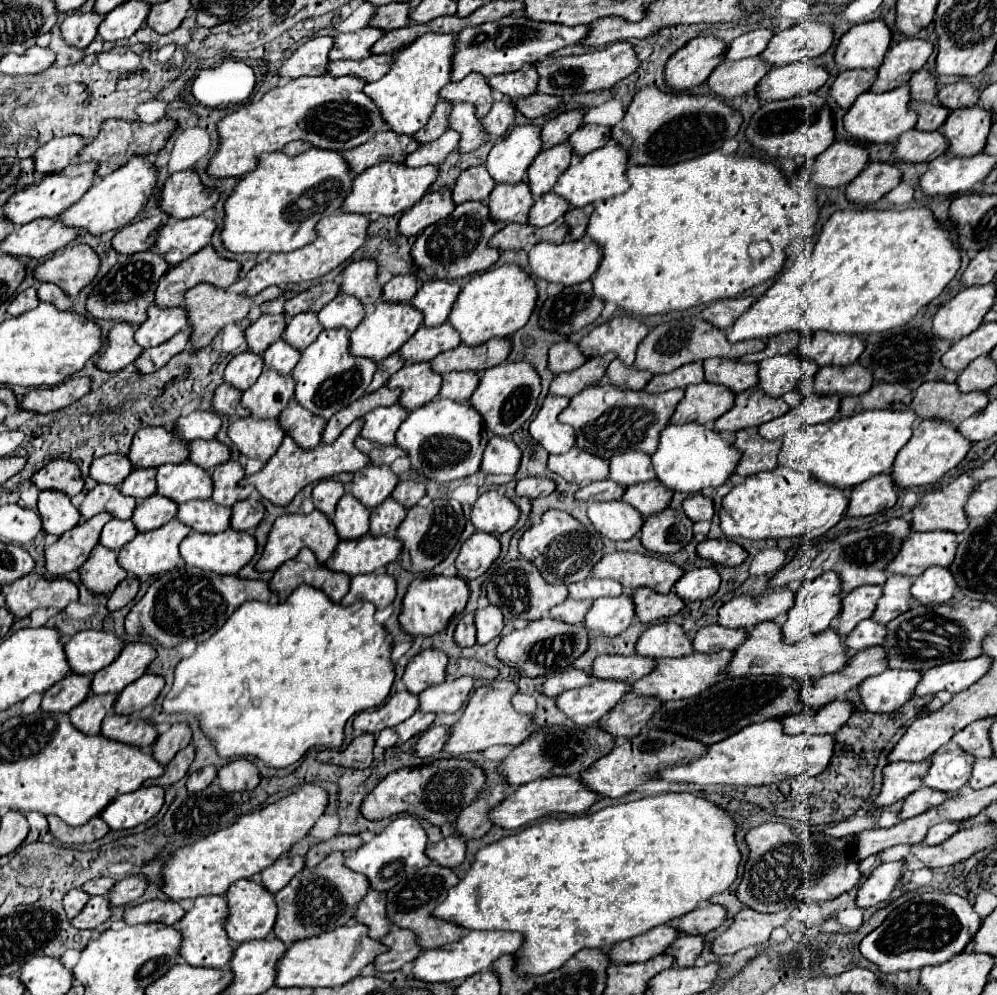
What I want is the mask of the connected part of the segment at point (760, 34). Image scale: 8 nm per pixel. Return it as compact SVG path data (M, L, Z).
M765 28L751 30L751 32L735 38L727 46L727 52L725 52L723 60L743 60L743 58L759 56L765 50L765 46L771 40L771 36L773 36L773 32L771 30L765 30Z

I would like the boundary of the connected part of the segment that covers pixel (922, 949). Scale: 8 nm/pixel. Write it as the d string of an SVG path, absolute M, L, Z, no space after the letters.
M923 892L897 906L879 928L861 940L859 950L883 974L919 970L927 964L943 964L961 954L979 926L981 918L965 898L945 892Z

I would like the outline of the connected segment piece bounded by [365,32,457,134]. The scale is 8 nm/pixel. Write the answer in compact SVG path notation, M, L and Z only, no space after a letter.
M429 32L417 38L413 44L395 52L395 62L381 80L369 82L365 86L365 94L375 100L381 108L385 122L395 132L415 134L423 128L433 114L435 104L439 102L439 90L451 82L453 70L453 50L457 50L457 34L437 34Z

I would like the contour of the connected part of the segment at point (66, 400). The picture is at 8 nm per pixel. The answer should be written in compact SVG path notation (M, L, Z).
M75 376L53 388L33 388L21 400L21 408L39 414L61 410L91 392L91 382L93 378L89 376Z

